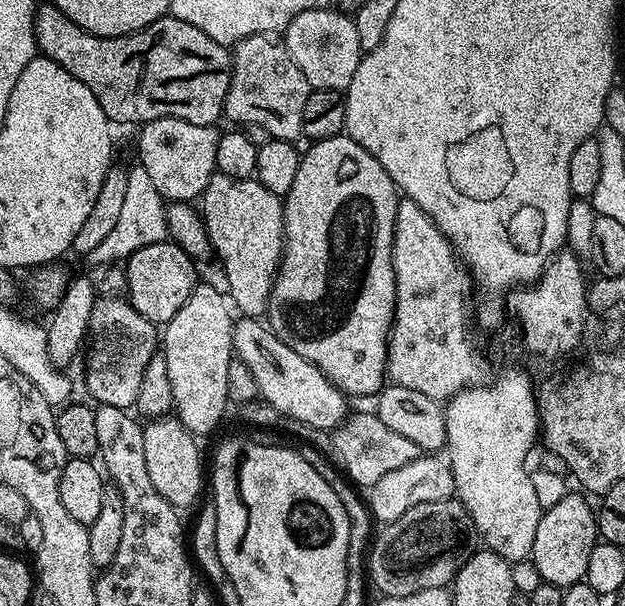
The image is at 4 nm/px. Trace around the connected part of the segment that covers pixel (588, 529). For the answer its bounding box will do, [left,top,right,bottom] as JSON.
[531,493,599,588]

